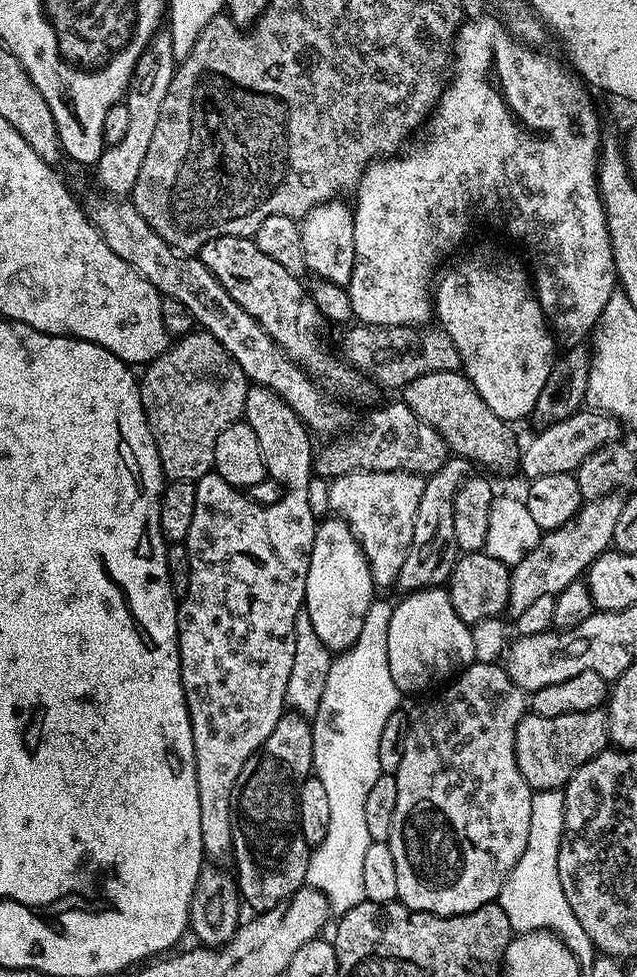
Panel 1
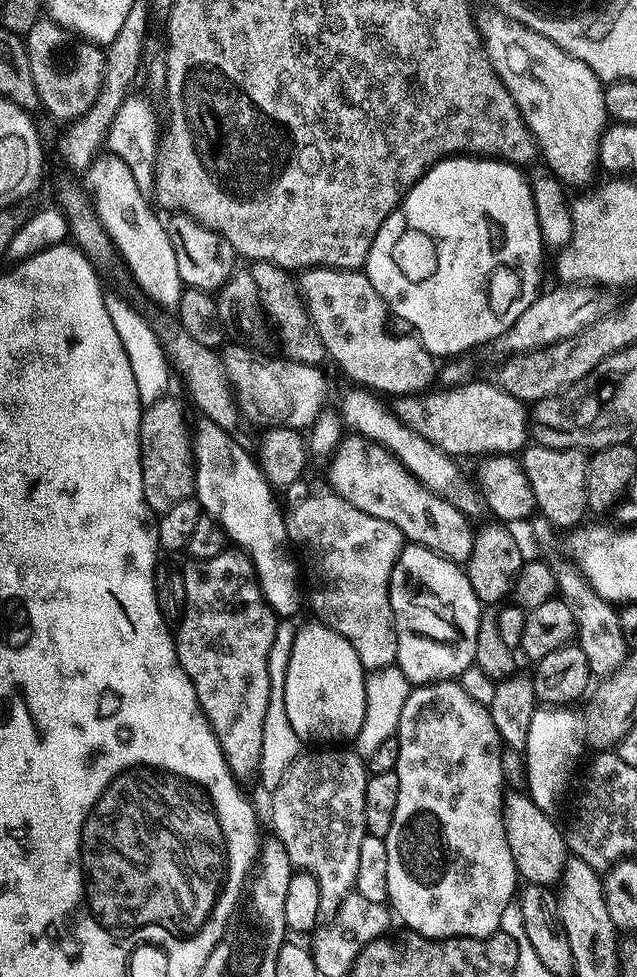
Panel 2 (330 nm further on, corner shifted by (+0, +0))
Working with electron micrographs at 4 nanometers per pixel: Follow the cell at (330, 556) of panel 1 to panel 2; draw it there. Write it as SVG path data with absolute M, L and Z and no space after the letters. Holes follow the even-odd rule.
M323 622L315 623L301 623L296 629L284 683L286 718L290 718L290 726L294 726L294 734L298 734L301 742L308 743L309 740L312 746L340 746L345 743L343 740L355 741L358 730L362 730L362 718L366 714L366 670L354 646L350 646L350 642L346 642L338 630Z

